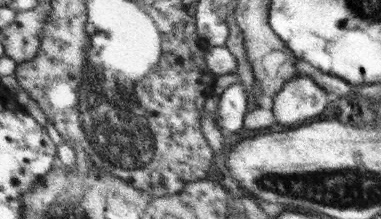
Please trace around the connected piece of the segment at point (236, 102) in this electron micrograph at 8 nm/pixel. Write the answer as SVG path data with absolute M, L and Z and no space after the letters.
M241 83L230 85L220 95L218 103L218 125L229 134L244 126L248 103L246 88Z

